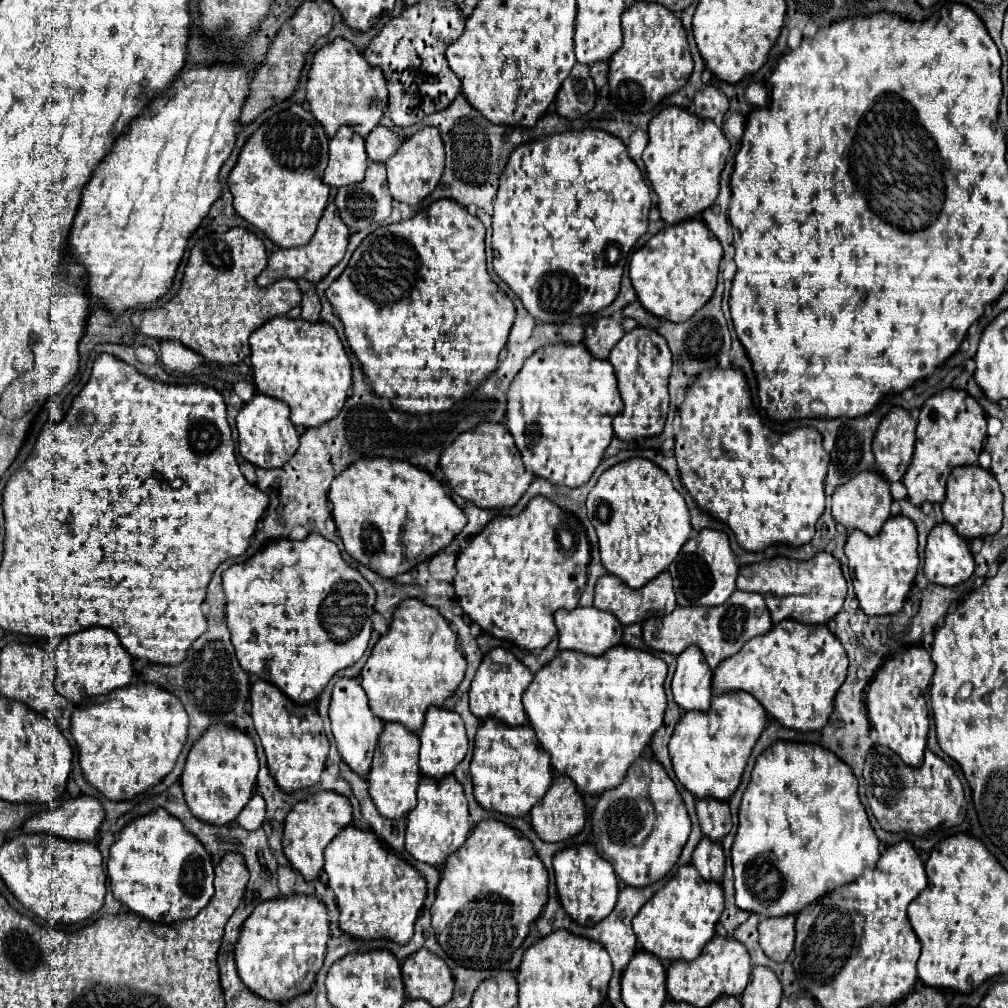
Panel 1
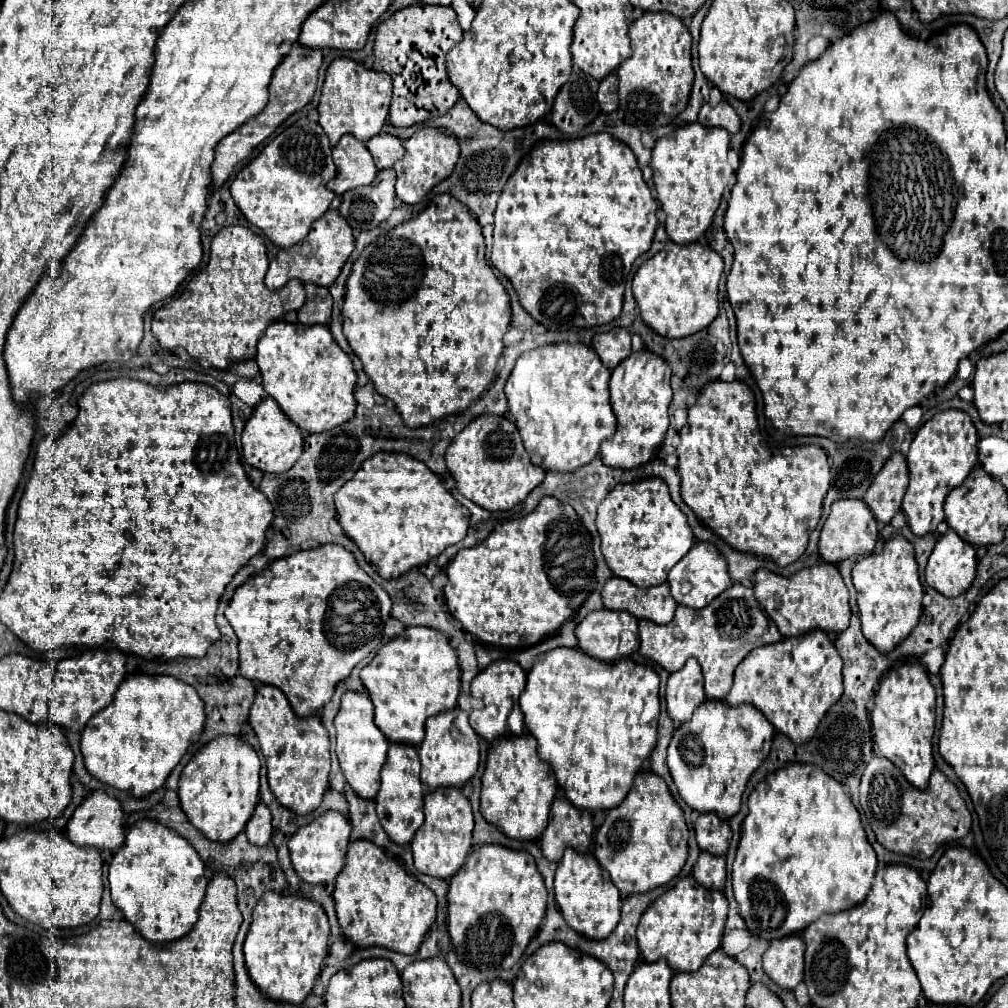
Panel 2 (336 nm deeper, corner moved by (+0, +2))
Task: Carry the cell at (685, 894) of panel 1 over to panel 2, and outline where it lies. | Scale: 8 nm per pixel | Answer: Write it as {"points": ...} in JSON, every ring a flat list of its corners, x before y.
{"points":[[685,876,643,912,637,926,639,950,647,962,665,958,675,972,697,972,705,958,719,948,727,912,727,898,721,890,707,890,693,876]]}

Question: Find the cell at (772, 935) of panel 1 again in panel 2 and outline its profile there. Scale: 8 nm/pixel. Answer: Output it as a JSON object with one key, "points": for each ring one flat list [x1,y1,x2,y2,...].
{"points":[[799,934,771,940,771,946,763,954,763,970,777,986,795,990,803,980,803,954,805,942]]}

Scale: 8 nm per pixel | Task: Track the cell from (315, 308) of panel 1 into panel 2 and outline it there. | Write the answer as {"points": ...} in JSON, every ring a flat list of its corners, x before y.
{"points":[[305,284,305,290,307,290,307,300,297,312,299,322,305,326,329,324,331,306,333,306,333,298,331,298,329,290,323,286,317,286,317,284]]}

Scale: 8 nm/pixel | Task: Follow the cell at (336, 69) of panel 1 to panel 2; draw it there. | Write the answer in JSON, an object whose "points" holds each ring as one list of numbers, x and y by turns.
{"points":[[345,56,335,58,327,68,319,102,319,124,329,136,331,146,335,146,343,134,353,134,363,142,379,134,389,114,391,96,393,96,393,82,387,72,367,70,363,64]]}

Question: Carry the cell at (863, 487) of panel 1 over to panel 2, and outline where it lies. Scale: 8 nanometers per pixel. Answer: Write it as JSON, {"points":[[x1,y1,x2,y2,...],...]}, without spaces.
{"points":[[843,498,831,506,831,514,827,516,821,538,819,538,819,554,825,562,841,562,845,558,859,558,863,554,873,552,877,544,879,532,877,532,877,520,871,514,871,508,867,502,859,498]]}

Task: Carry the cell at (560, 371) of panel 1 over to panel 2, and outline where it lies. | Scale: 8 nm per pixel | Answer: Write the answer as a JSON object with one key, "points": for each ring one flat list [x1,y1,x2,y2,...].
{"points":[[547,344,519,356,505,384,505,396,531,464,571,472,599,454,601,442,611,438,617,426,609,404,609,378,611,370,585,344]]}

